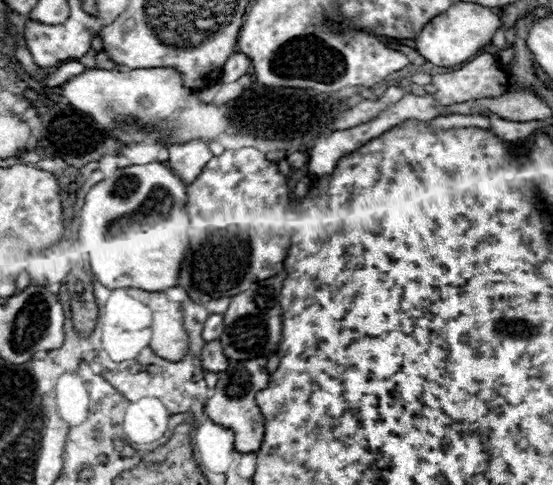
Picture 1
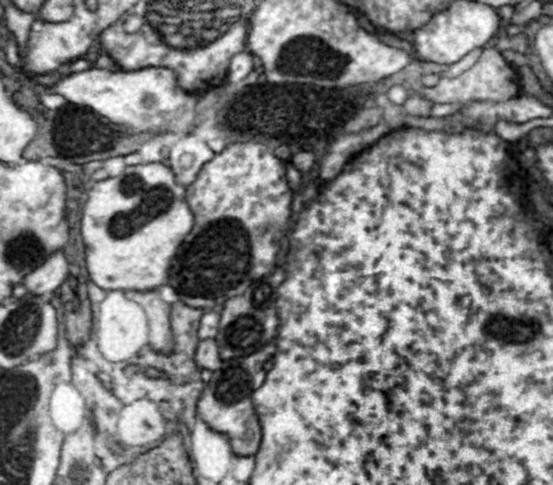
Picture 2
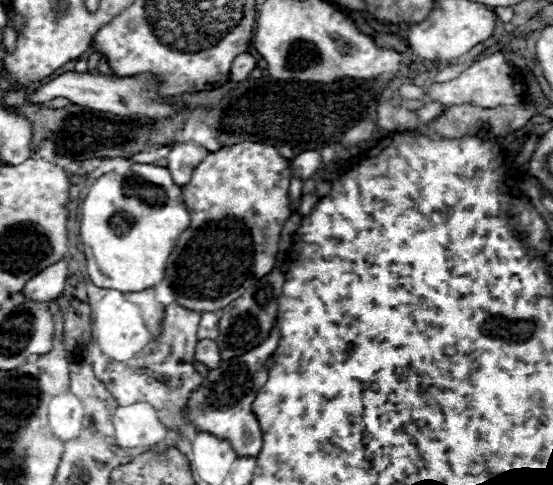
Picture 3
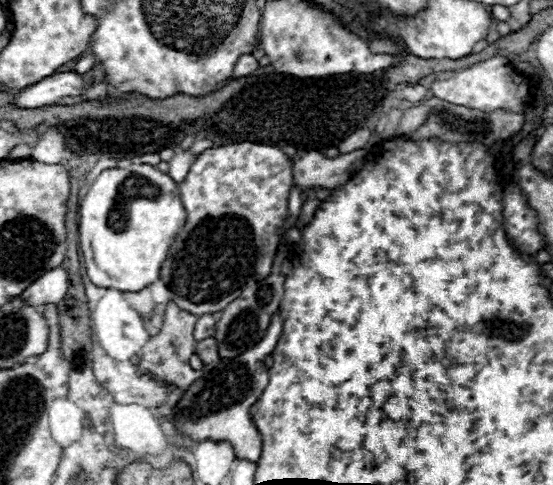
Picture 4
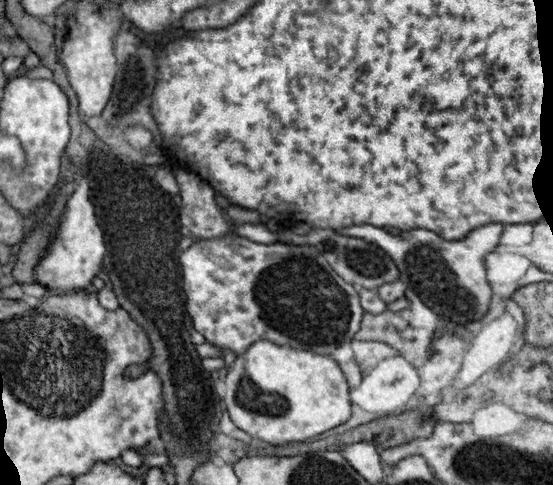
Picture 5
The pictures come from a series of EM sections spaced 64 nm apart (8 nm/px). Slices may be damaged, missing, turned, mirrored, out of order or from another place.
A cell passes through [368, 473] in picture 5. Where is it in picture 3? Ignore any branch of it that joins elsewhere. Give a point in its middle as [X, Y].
[47, 287]

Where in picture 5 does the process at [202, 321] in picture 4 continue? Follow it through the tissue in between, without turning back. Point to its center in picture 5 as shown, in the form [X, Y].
[370, 298]

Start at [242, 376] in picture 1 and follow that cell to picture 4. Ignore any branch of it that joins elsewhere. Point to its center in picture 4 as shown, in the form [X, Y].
[217, 408]

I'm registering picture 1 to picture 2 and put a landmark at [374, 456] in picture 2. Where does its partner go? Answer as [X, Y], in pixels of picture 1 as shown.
[378, 455]

